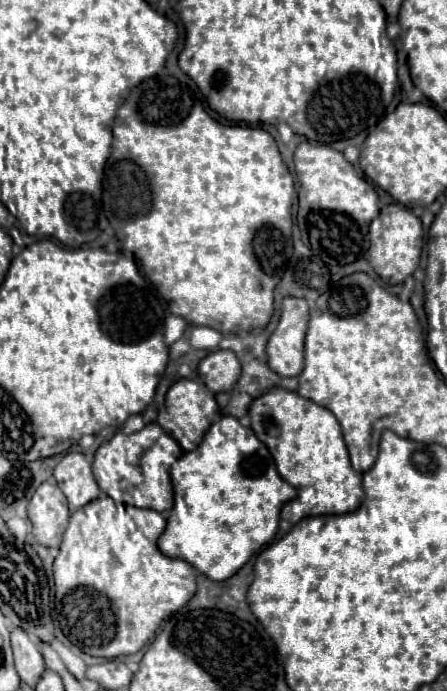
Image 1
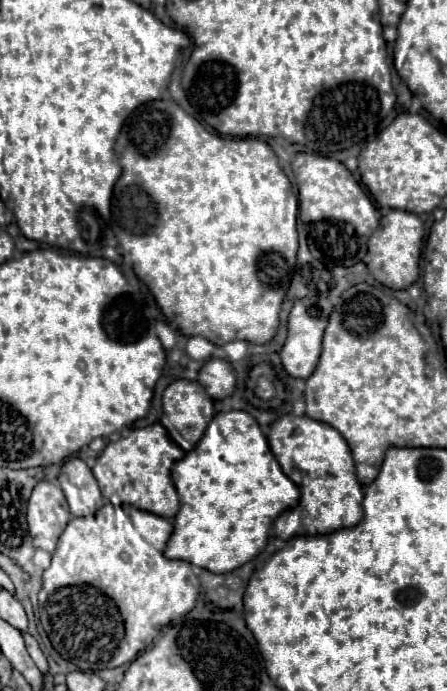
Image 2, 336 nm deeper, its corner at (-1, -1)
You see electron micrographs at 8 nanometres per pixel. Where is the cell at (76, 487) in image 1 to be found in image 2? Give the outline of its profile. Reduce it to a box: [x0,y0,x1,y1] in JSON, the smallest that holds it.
[59,458,103,516]

